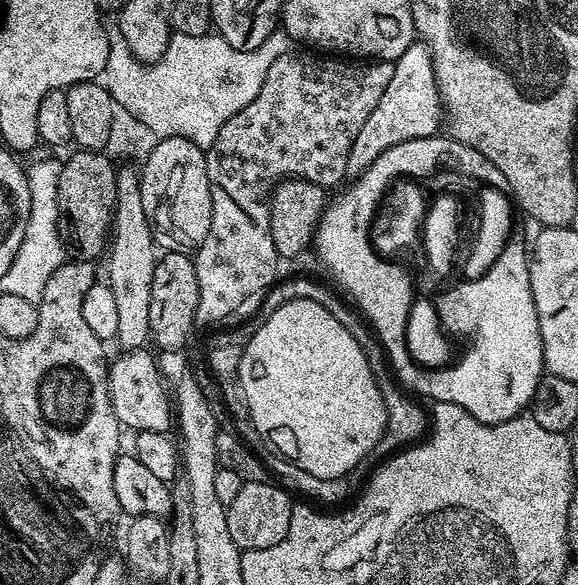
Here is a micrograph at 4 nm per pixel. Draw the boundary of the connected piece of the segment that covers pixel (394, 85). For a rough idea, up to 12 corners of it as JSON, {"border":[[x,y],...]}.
{"border":[[415,41],[363,121],[346,176],[379,153],[438,134],[433,58]]}

